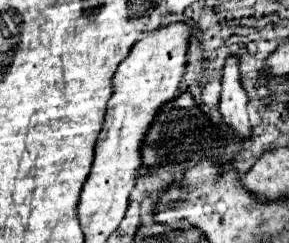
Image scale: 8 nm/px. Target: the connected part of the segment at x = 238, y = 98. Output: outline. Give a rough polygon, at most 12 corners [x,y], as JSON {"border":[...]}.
{"border":[[228,57],[220,115],[240,141],[252,137],[238,59]]}

